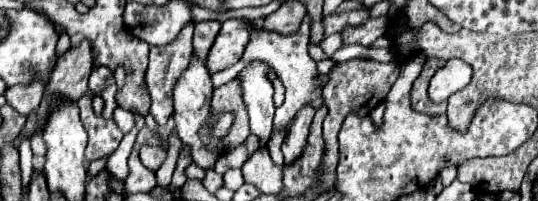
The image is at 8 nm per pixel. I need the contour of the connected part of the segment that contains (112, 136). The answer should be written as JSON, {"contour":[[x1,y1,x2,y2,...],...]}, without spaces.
{"contour":[[92,94,80,98,80,120,84,122,84,128,88,132,88,148,85,150,86,162,92,162,104,156,110,156,120,140,122,140,122,130,116,126,114,120,106,120,102,116,96,116,92,110]]}

